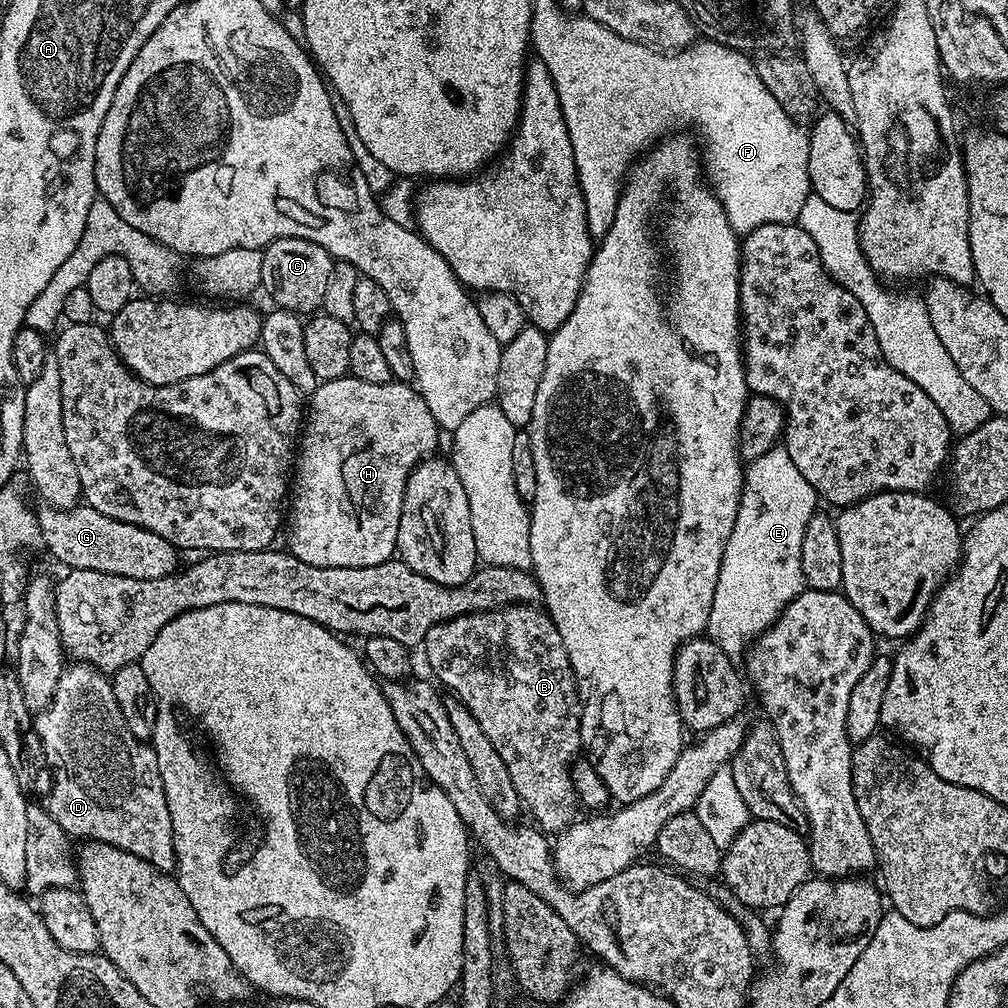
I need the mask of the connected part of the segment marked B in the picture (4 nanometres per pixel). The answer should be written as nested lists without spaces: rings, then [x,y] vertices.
[[[518,604],[505,608],[499,608],[496,611],[472,612],[468,615],[454,617],[453,620],[443,621],[441,624],[434,625],[429,633],[426,634],[422,645],[422,652],[428,659],[428,664],[432,667],[432,672],[449,688],[451,695],[455,699],[461,700],[470,714],[478,722],[478,726],[494,742],[494,750],[502,754],[502,762],[506,762],[506,770],[510,770],[510,778],[514,782],[514,790],[518,790],[523,807],[532,811],[532,816],[537,825],[545,833],[560,832],[563,828],[568,828],[572,824],[572,819],[576,816],[578,797],[576,787],[572,781],[572,769],[582,752],[582,741],[580,738],[580,714],[582,711],[582,692],[578,687],[578,681],[575,672],[572,671],[572,663],[566,654],[566,646],[562,642],[562,634],[558,634],[556,623],[552,620],[547,611],[541,610],[536,606],[527,604]]]

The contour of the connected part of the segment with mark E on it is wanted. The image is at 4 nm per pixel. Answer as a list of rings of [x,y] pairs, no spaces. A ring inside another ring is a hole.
[[[783,446],[771,448],[766,454],[762,454],[757,460],[753,460],[747,465],[744,473],[744,493],[740,496],[740,505],[738,506],[738,518],[734,522],[734,530],[730,534],[730,538],[726,542],[726,550],[722,554],[722,566],[718,574],[718,586],[714,590],[714,602],[712,603],[706,629],[707,639],[717,644],[727,656],[739,658],[742,655],[741,657],[743,657],[752,648],[756,638],[768,631],[772,627],[772,624],[779,619],[780,615],[784,612],[784,607],[794,597],[805,591],[806,585],[804,575],[802,574],[802,562],[800,561],[802,558],[802,534],[806,530],[806,522],[810,522],[812,513],[817,509],[817,506],[818,497],[816,492],[810,486],[810,482],[806,482],[806,478],[802,478],[801,472],[798,471],[798,466],[794,466],[794,458],[790,458],[787,448]]]

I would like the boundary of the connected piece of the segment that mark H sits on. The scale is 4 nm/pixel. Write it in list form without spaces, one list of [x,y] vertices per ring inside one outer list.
[[[349,374],[337,380],[325,380],[317,383],[316,391],[311,393],[310,400],[312,400],[312,405],[309,408],[307,405],[306,408],[306,423],[302,428],[298,455],[294,460],[294,491],[290,496],[290,508],[292,504],[292,546],[290,546],[290,552],[302,562],[316,567],[368,567],[385,563],[387,560],[393,559],[396,552],[398,522],[402,514],[404,488],[408,484],[408,478],[421,461],[435,453],[432,451],[435,450],[436,443],[440,440],[441,429],[438,427],[436,419],[430,414],[430,410],[421,398],[419,391],[408,382],[375,384],[374,382],[362,382]]]

